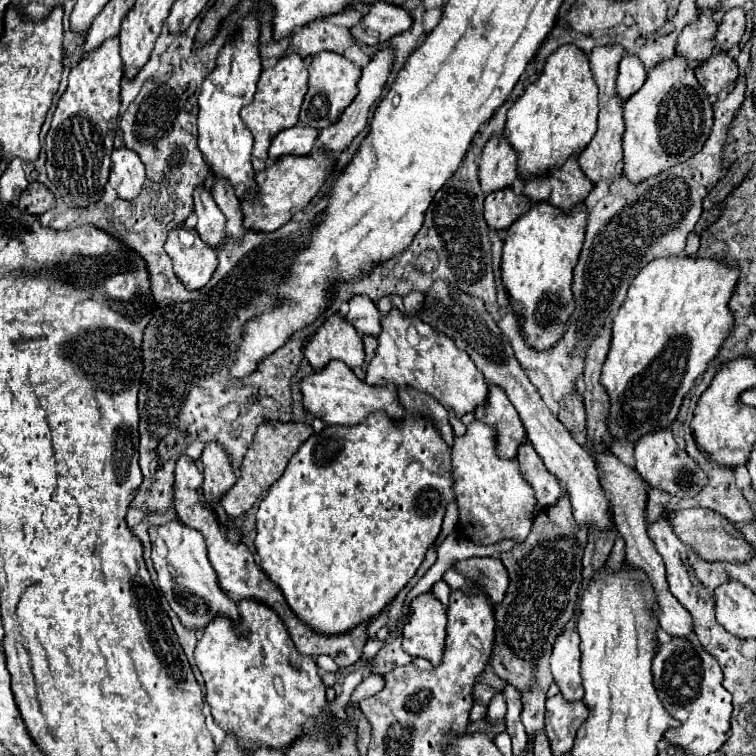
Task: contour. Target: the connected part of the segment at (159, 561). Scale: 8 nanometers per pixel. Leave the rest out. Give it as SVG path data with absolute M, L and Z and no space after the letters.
M174 520L160 528L150 528L152 540L152 562L158 574L158 588L164 592L170 608L180 618L182 626L194 632L202 632L218 614L224 614L232 620L232 624L240 622L236 604L222 592L216 572L206 556L206 544L200 532L188 528L186 524Z

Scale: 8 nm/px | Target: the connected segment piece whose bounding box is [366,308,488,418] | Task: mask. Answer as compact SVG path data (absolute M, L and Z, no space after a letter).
M396 308L382 320L378 350L366 368L366 382L374 386L392 382L398 388L414 388L430 394L444 408L452 410L456 418L462 418L464 414L474 412L476 406L488 402L488 384L484 382L484 376L480 376L476 364L472 364L472 358L466 352L460 352L444 334L432 330L416 316L402 316Z

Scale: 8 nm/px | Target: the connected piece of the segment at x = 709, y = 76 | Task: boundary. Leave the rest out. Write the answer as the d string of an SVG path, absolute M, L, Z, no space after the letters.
M716 52L694 74L704 92L712 96L726 90L738 78L738 66L726 52Z

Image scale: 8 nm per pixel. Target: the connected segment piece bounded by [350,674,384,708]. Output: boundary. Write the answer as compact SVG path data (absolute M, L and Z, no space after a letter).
M368 674L368 676L358 684L358 688L354 690L354 694L352 694L352 698L350 698L350 706L352 706L352 708L358 708L358 706L360 706L360 700L366 700L368 696L378 694L382 688L384 688L384 678L378 676L378 674Z

